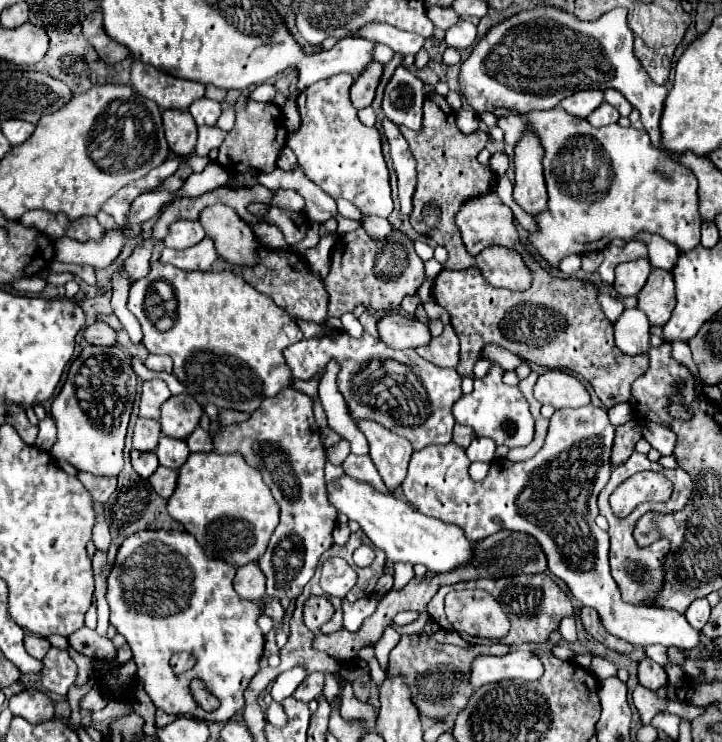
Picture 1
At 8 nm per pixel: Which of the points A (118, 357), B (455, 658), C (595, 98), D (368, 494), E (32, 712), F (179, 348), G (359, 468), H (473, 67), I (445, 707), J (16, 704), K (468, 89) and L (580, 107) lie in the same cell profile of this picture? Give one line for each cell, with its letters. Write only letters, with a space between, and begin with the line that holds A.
A
B I
C L
D
E J
F
G
H K

